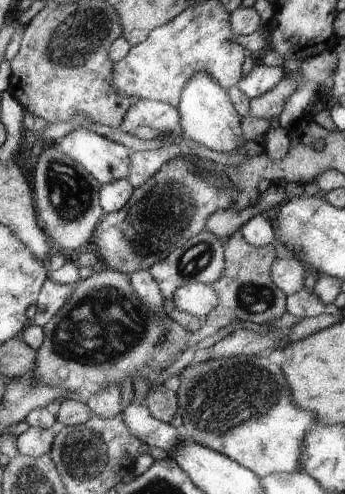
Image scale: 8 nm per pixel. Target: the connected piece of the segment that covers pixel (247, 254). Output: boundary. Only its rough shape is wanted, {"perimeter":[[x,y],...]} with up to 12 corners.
{"perimeter":[[227,239],[219,303],[207,320],[262,326],[286,313],[274,244]]}

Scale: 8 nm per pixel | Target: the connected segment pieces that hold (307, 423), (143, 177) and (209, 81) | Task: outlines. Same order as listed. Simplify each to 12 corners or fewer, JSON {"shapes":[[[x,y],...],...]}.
{"shapes":[[[234,355],[178,377],[184,440],[260,478],[299,471],[317,415],[280,366]],[[180,144],[132,151],[127,179],[135,188],[154,177]],[[196,73],[178,129],[214,152],[244,146],[229,91]]]}

